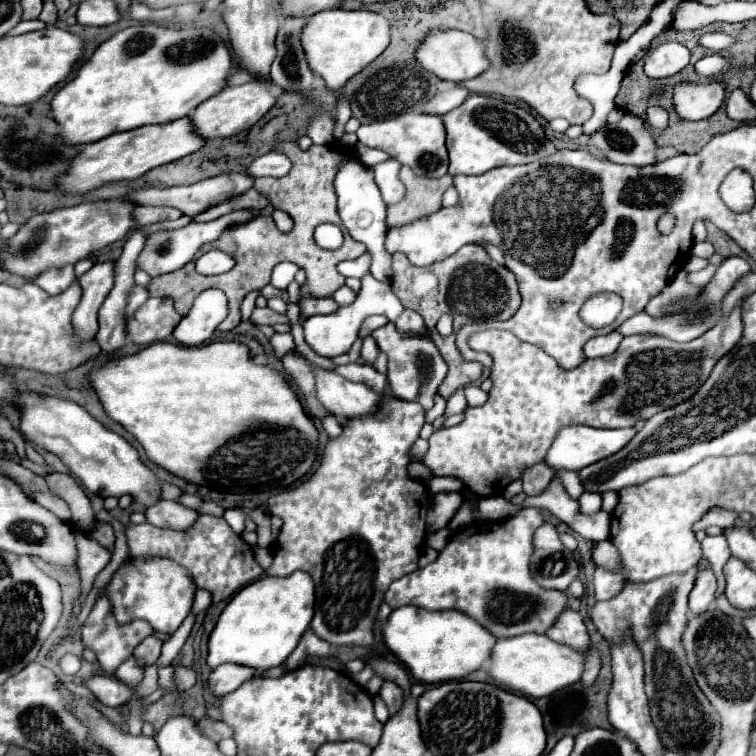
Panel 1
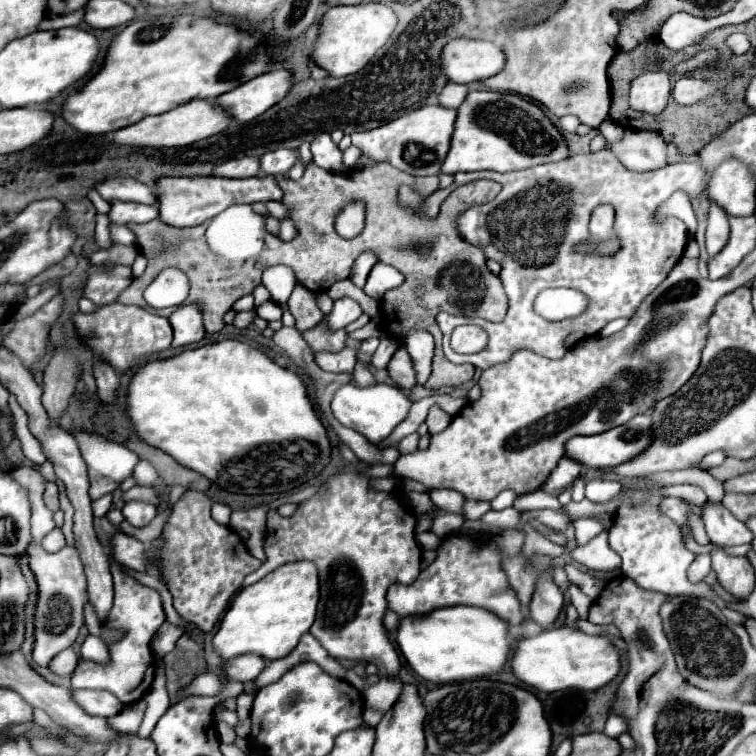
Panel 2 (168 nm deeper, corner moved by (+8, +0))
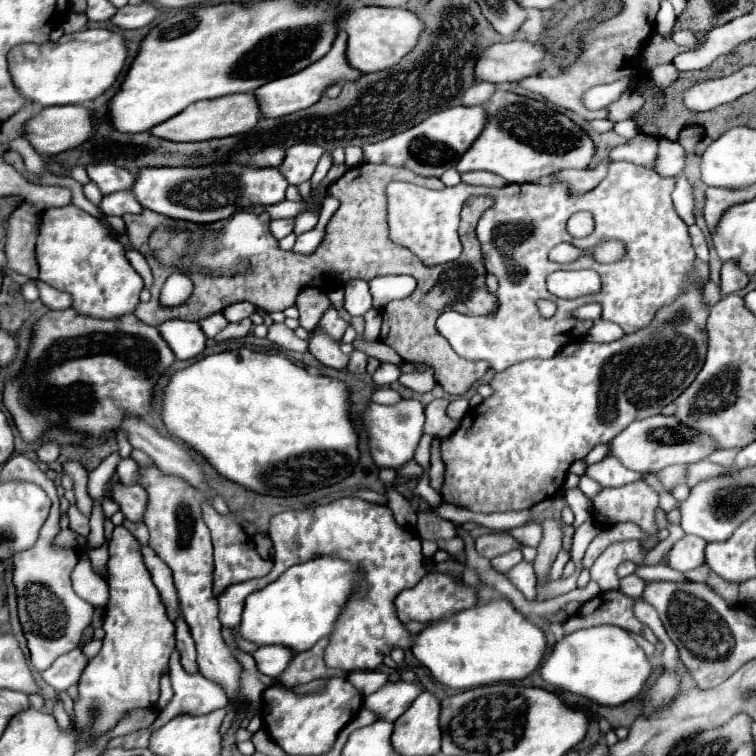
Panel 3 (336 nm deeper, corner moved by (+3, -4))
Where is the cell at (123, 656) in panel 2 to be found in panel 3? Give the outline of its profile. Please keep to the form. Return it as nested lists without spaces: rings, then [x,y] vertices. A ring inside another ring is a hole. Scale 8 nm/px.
[[[116,527],[112,541],[110,541],[110,575],[108,575],[108,585],[110,585],[110,601],[104,609],[104,625],[102,629],[106,631],[104,645],[100,653],[88,663],[80,677],[80,687],[78,687],[78,697],[74,701],[74,725],[82,731],[78,737],[78,745],[90,743],[104,733],[112,731],[118,721],[130,713],[132,709],[150,709],[156,705],[160,697],[160,677],[168,669],[168,659],[174,649],[174,623],[168,621],[166,607],[160,601],[158,589],[154,587],[150,573],[144,565],[144,557],[140,553],[142,545],[134,539],[134,535],[126,527]]]

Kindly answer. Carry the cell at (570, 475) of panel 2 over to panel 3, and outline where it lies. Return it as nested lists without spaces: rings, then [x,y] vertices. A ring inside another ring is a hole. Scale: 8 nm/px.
[[[602,443],[602,445],[596,445],[588,455],[586,455],[586,463],[588,465],[592,465],[594,461],[602,461],[604,457],[608,457],[608,453],[610,453],[610,449],[608,449],[608,445],[606,443]]]

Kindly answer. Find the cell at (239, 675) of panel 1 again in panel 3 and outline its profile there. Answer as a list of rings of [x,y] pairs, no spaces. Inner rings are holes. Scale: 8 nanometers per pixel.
[[[266,645],[254,653],[254,659],[258,663],[260,673],[268,677],[278,677],[292,661],[292,655],[294,655],[292,649],[284,645]]]

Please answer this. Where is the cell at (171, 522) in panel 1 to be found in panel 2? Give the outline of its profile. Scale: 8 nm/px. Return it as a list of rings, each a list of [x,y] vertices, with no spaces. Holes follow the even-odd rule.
[[[129,501],[123,507],[123,515],[133,527],[147,527],[155,517],[155,505],[143,501]]]

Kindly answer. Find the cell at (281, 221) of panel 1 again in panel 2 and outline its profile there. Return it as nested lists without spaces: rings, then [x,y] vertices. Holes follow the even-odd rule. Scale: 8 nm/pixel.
[[[281,219],[279,221],[279,235],[277,237],[283,239],[283,241],[291,241],[295,237],[295,227],[291,225],[289,219]]]

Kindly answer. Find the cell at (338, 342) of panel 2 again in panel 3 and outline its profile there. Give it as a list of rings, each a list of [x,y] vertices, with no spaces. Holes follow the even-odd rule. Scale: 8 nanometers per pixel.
[[[330,307],[330,309],[322,315],[322,319],[320,319],[318,325],[320,325],[328,335],[332,335],[336,341],[342,339],[344,331],[346,331],[346,327],[348,327],[348,323],[338,315],[338,311],[336,311],[334,307]]]

